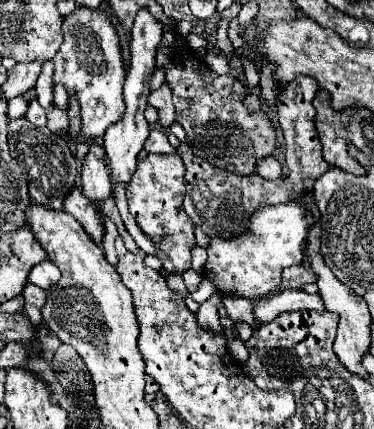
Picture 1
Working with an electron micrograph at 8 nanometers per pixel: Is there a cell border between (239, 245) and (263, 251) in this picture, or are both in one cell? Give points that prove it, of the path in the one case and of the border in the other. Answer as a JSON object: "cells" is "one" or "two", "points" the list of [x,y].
{"cells":"one","points":[[251,249]]}

